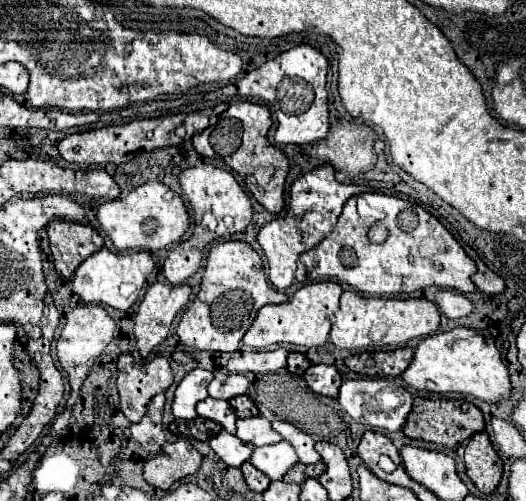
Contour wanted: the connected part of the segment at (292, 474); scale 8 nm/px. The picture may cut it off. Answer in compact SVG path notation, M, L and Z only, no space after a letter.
M296 463L284 477L282 477L282 481L284 483L298 483L298 485L302 485L308 477L312 477L314 475L314 467L312 465L304 465L304 463Z

